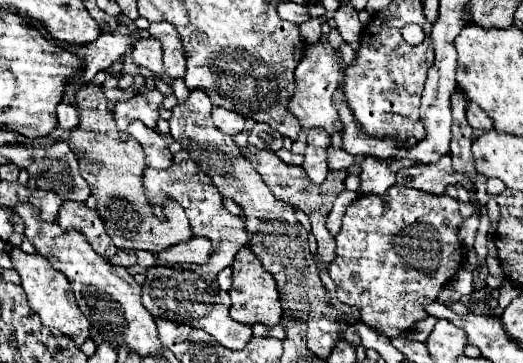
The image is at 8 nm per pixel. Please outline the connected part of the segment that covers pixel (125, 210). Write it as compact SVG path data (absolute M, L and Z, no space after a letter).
M82 86L76 94L76 106L80 114L80 124L70 132L70 148L78 158L80 174L88 182L92 196L96 198L96 212L104 222L112 244L126 252L148 250L158 254L178 242L192 238L186 214L178 204L166 208L168 220L154 220L146 196L142 196L142 172L146 168L146 154L142 146L128 134L120 132L112 110L106 108L106 96L102 86Z

